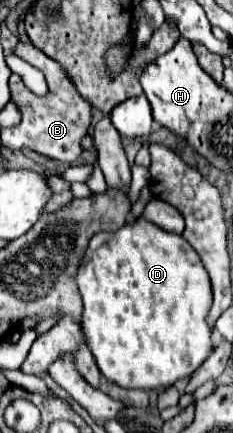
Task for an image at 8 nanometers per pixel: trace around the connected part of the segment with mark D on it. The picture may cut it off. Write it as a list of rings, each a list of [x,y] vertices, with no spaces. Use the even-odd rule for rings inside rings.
[[[144,217],[126,223],[116,233],[102,231],[90,239],[74,281],[84,303],[80,325],[86,335],[86,345],[108,381],[128,389],[174,385],[178,379],[190,377],[210,355],[212,331],[206,323],[206,313],[212,305],[210,279],[198,253],[182,235],[168,233]]]

